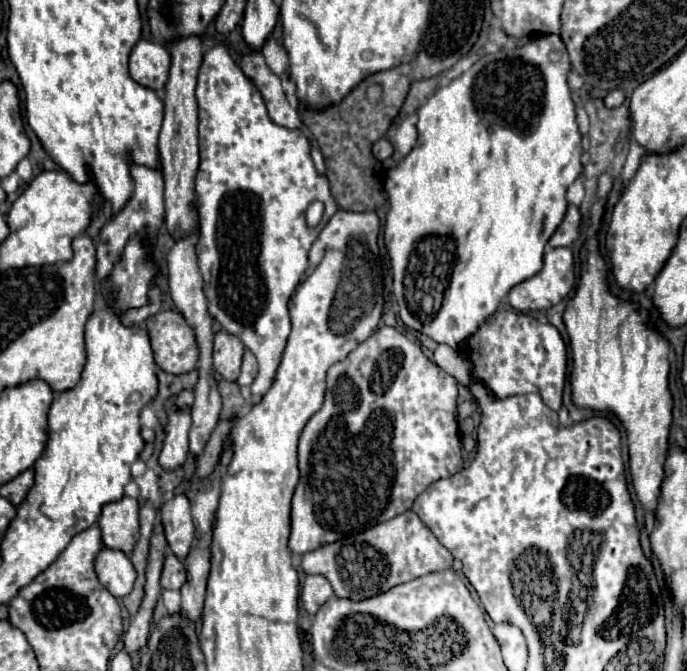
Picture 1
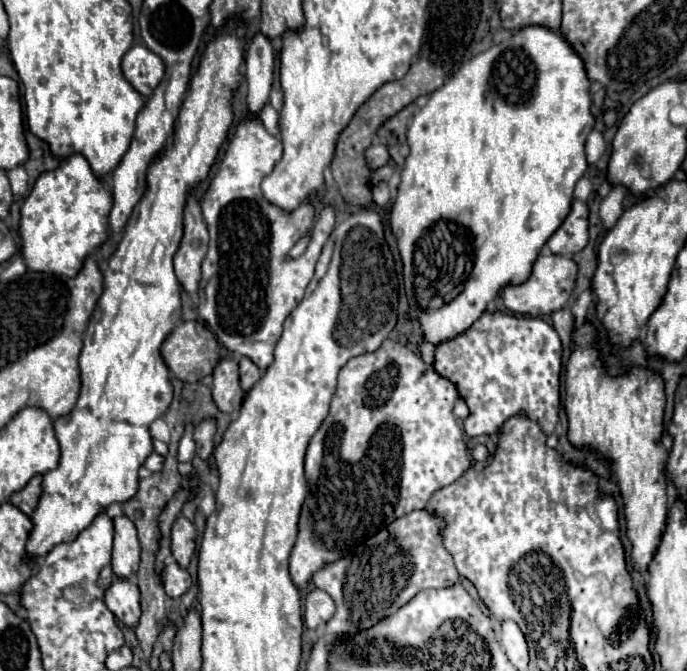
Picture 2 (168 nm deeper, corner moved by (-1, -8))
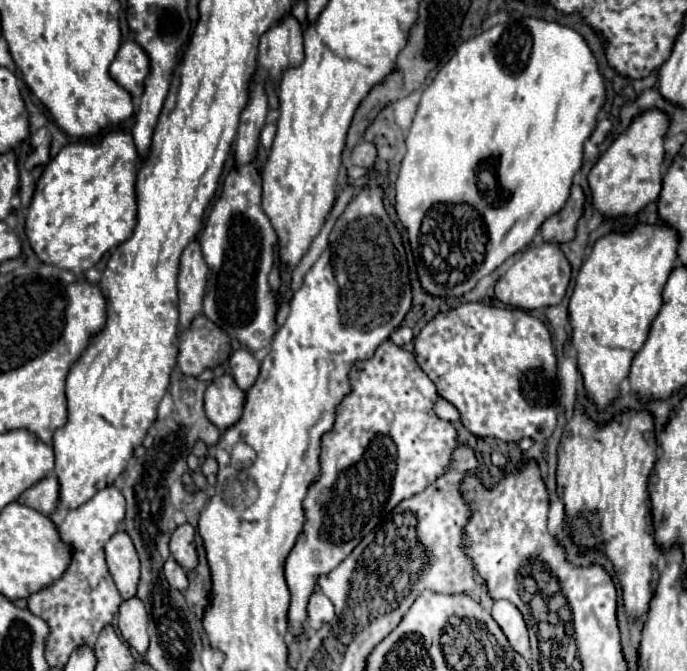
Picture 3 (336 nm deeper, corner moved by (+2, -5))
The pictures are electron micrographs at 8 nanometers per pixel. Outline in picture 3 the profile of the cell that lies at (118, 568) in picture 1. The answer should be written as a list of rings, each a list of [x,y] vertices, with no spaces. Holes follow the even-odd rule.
[[[130,597],[118,607],[118,627],[122,637],[134,647],[140,655],[148,649],[148,613],[144,603],[138,597]]]

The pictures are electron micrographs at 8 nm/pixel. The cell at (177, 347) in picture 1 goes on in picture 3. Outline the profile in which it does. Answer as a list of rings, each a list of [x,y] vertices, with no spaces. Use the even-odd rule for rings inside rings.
[[[206,315],[194,317],[190,327],[180,331],[176,365],[184,375],[198,377],[204,369],[214,369],[230,355],[230,337]]]

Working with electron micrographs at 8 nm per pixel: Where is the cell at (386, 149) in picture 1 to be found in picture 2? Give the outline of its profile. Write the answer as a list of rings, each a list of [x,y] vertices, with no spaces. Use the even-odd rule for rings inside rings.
[[[373,144],[365,150],[365,160],[371,170],[377,170],[389,162],[389,152],[383,144]]]

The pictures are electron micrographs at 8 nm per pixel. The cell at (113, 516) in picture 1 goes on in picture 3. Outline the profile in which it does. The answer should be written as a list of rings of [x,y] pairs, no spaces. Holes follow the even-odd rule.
[[[118,531],[104,547],[106,563],[122,599],[136,595],[136,585],[140,579],[140,559],[134,543],[126,531]]]

